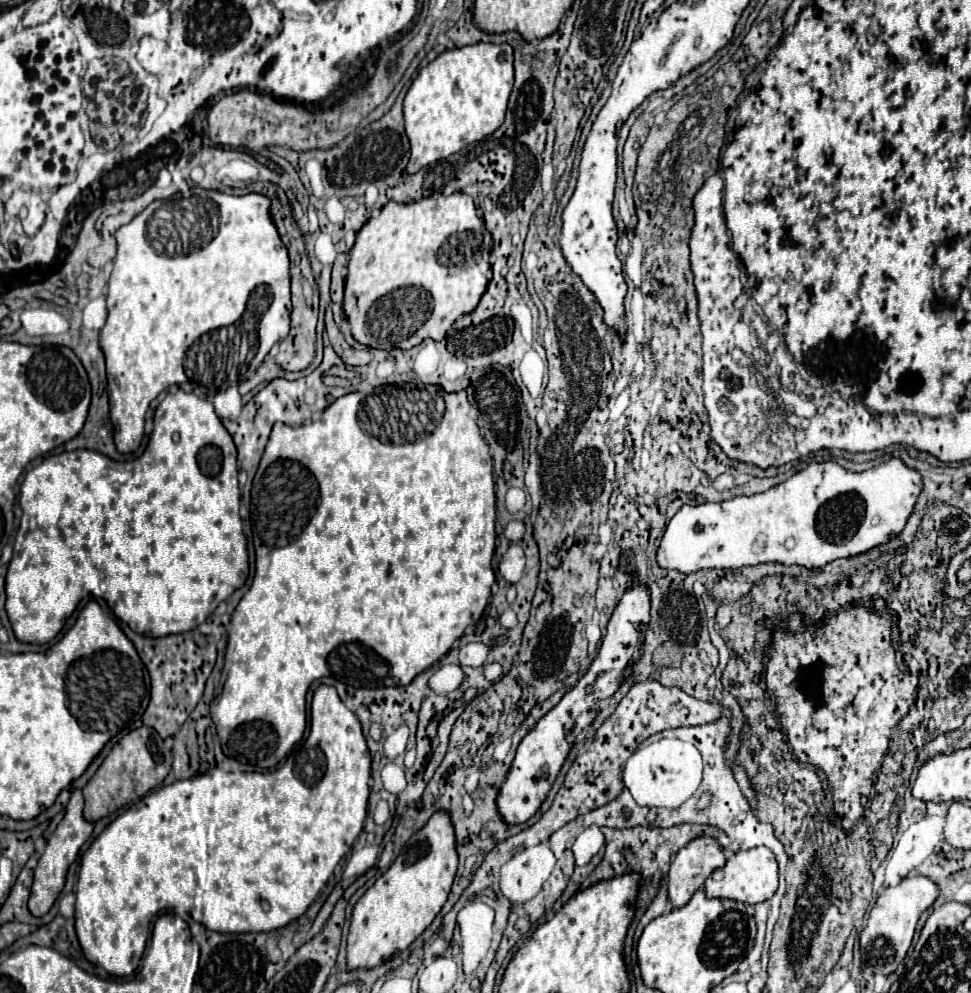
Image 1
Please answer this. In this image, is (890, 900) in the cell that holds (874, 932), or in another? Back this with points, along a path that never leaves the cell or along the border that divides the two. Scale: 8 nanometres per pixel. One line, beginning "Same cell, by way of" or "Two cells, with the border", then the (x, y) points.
Same cell, by way of (879, 916)

